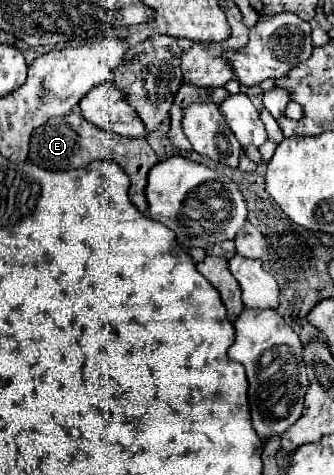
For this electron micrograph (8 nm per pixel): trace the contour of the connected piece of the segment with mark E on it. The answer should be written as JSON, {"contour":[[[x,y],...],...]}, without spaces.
{"contour":[[[78,110],[72,114],[52,118],[40,128],[34,130],[32,140],[30,140],[30,150],[28,158],[32,164],[50,168],[50,170],[70,170],[70,168],[84,168],[94,160],[112,160],[116,162],[128,176],[130,176],[130,200],[132,204],[140,210],[146,212],[146,202],[144,202],[144,186],[146,186],[146,176],[152,166],[160,162],[156,152],[150,148],[146,138],[124,138],[120,134],[100,130],[100,126],[92,126],[88,120],[80,116]]]}

